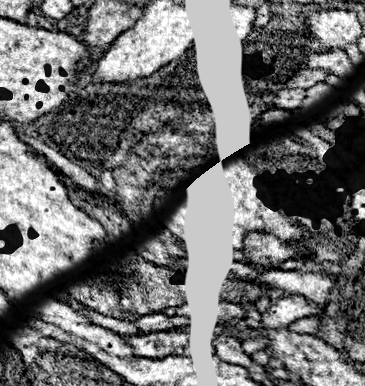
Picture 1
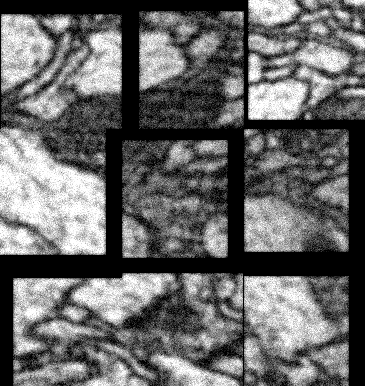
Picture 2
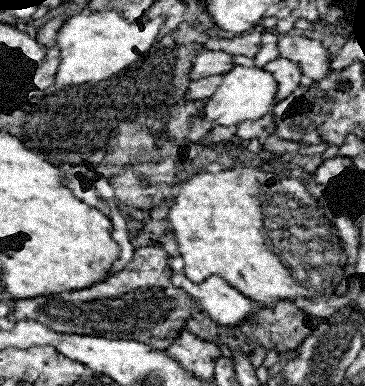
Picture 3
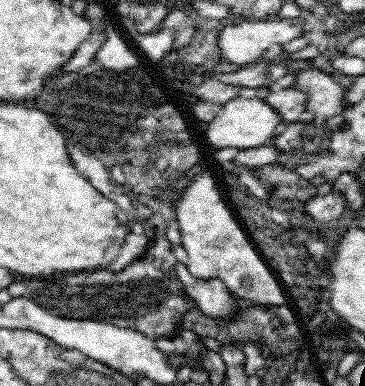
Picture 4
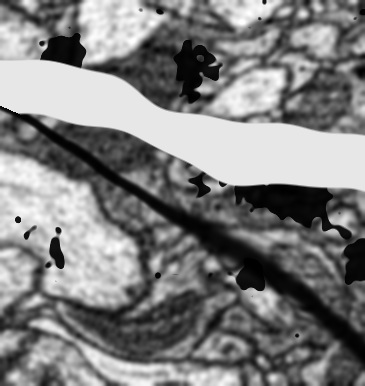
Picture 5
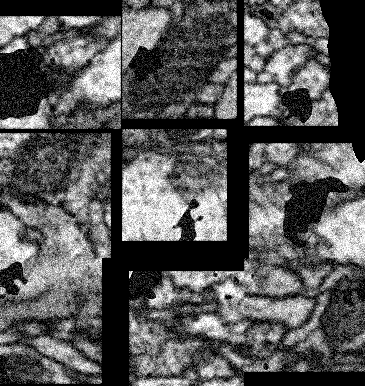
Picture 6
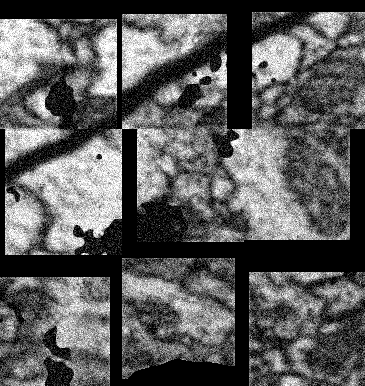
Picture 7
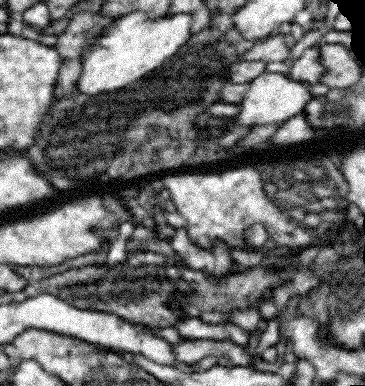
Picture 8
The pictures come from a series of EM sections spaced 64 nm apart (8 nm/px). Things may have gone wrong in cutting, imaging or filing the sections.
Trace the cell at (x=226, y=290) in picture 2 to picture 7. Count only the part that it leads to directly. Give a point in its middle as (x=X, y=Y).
(x=221, y=189)

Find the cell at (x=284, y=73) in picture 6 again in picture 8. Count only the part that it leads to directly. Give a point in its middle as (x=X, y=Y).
(x=310, y=71)

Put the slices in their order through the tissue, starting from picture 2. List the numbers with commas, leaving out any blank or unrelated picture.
2, 7, 5, 3, 4, 8, 1, 6

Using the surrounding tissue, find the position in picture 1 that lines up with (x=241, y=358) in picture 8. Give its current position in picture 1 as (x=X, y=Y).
(x=224, y=348)

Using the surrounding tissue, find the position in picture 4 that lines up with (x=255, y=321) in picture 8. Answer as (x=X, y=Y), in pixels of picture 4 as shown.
(x=232, y=349)

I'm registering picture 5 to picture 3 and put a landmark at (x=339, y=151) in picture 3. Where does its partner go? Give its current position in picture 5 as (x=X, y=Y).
(x=349, y=196)

